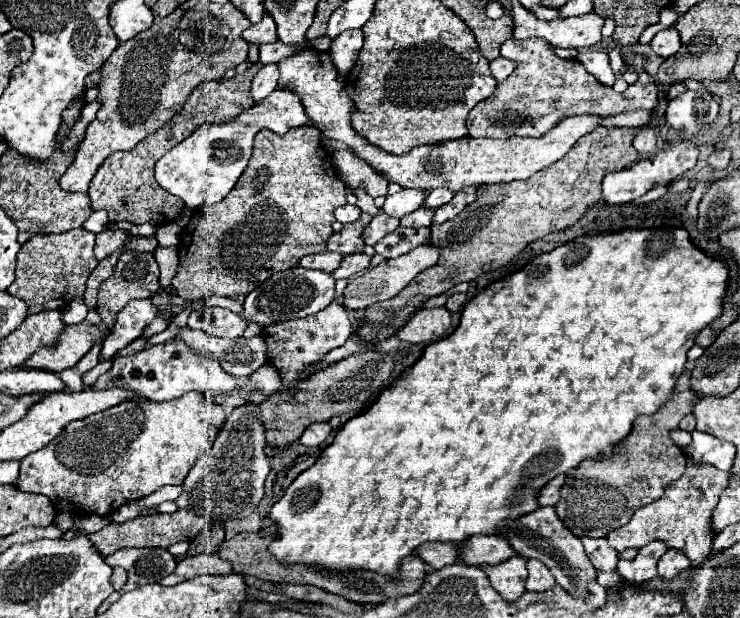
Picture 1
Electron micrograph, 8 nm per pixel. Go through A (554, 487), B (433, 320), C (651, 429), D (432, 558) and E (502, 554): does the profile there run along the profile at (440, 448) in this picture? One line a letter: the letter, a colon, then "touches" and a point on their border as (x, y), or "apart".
A: touches (545, 485)
B: touches (436, 340)
C: touches (659, 407)
D: touches (437, 541)
E: touches (478, 534)

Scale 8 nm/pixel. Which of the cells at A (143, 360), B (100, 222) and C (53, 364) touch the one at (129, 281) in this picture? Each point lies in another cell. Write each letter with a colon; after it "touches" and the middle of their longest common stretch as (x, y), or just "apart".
A: apart
B: apart
C: touches (103, 321)

